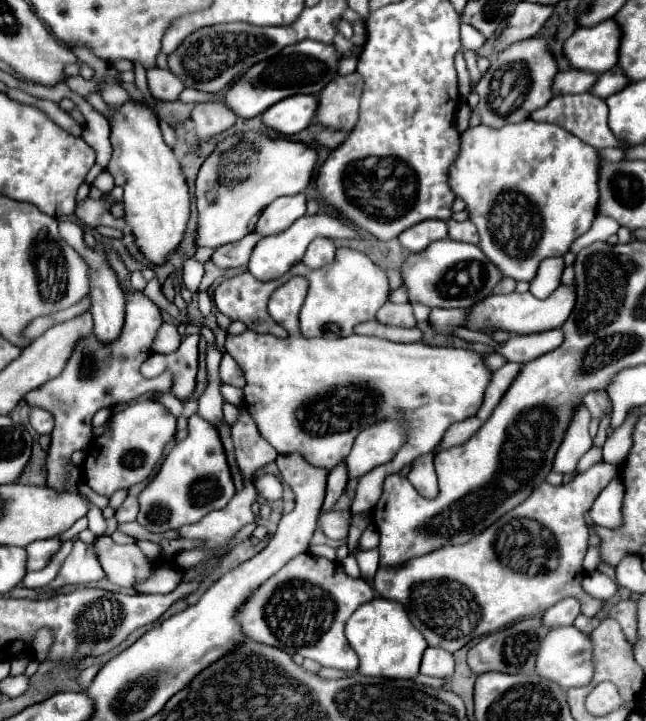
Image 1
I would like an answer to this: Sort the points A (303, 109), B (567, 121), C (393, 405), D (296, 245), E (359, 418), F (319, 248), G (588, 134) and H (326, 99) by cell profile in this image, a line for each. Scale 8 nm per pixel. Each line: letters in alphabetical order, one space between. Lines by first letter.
A
B G
C E
D
F
H

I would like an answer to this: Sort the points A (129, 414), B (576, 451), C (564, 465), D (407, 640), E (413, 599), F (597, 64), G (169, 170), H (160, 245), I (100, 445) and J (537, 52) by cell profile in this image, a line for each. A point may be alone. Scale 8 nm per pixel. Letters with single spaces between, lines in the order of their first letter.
A I
B C
D
E
F
G H
J

